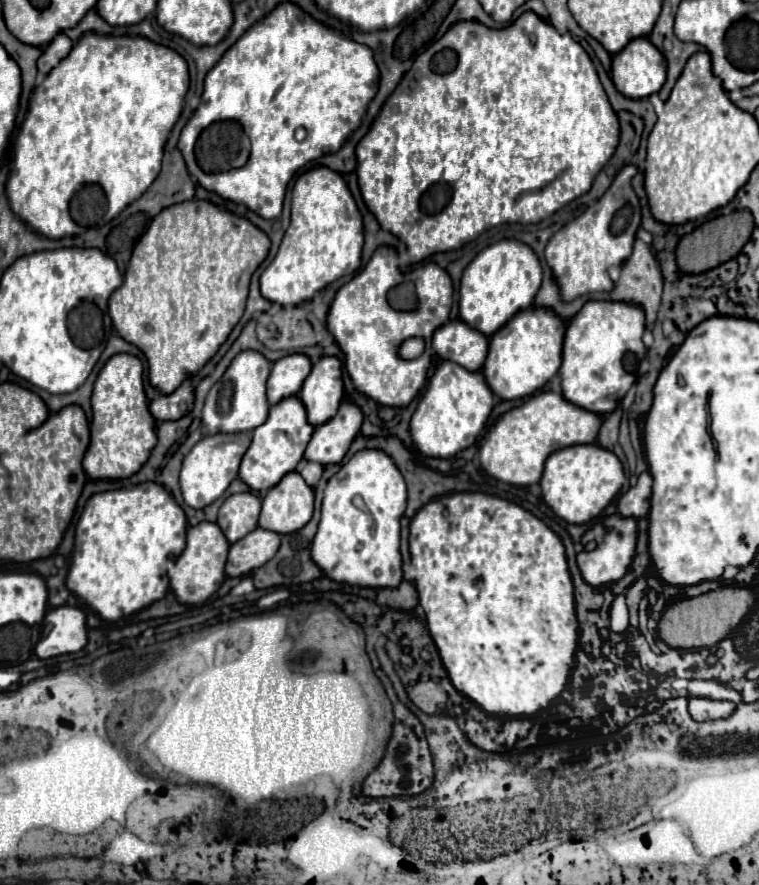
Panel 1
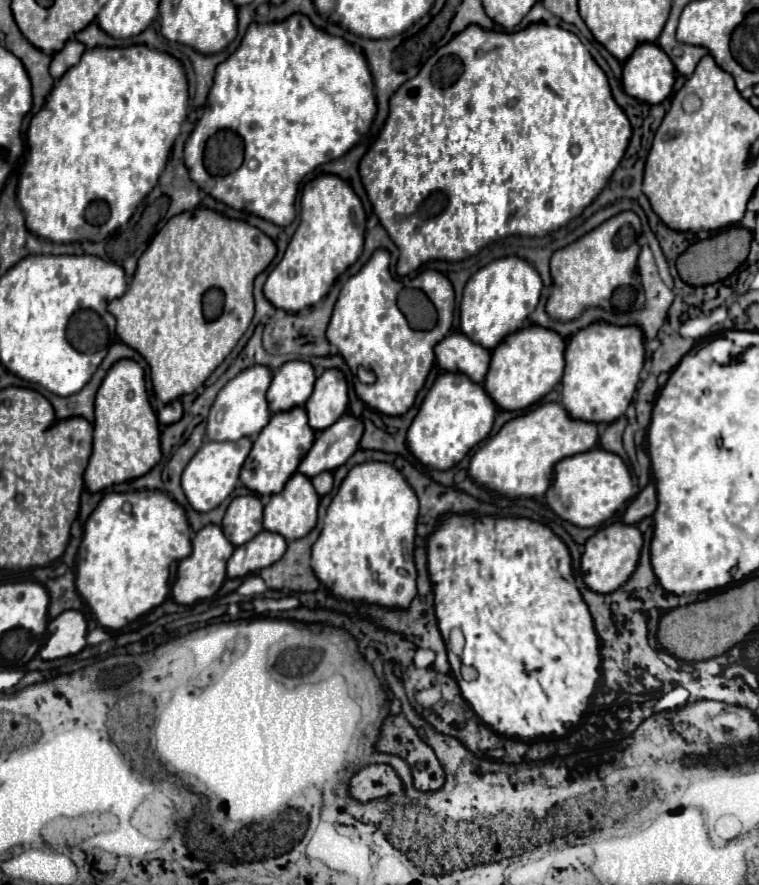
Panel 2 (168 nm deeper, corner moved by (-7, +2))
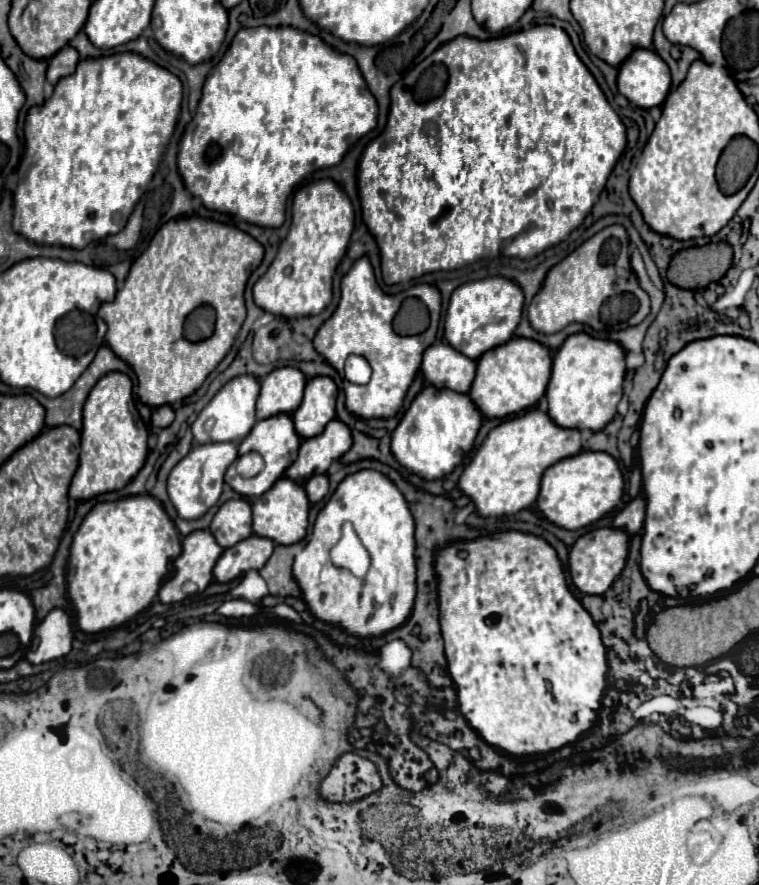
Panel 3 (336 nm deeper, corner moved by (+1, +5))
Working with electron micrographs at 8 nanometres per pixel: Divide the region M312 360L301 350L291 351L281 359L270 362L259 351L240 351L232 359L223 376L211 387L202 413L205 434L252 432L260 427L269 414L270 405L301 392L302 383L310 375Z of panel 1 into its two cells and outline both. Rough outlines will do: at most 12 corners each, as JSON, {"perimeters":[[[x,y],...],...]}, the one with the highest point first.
{"perimeters":[[[237,353],[202,408],[205,434],[251,433],[272,362]],[[301,350],[272,362],[270,405],[301,392],[312,360]]]}

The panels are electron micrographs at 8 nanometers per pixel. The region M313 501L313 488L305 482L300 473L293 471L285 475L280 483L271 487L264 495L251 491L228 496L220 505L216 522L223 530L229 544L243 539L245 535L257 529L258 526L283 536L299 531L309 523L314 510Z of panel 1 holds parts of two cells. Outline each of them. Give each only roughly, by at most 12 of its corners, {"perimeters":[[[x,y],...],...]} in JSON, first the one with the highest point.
{"perimeters":[[[296,471],[261,495],[258,526],[283,536],[313,515]],[[235,493],[216,522],[229,544],[257,529],[261,495]]]}

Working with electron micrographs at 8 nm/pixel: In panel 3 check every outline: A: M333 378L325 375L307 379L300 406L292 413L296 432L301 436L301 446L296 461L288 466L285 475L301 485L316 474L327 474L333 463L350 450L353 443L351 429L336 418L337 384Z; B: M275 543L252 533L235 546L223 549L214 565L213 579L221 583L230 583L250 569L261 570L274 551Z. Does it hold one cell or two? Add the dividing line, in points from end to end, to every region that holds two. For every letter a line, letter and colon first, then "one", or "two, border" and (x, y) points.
A: two, border (335, 417), (320, 433), (302, 440)
B: one

